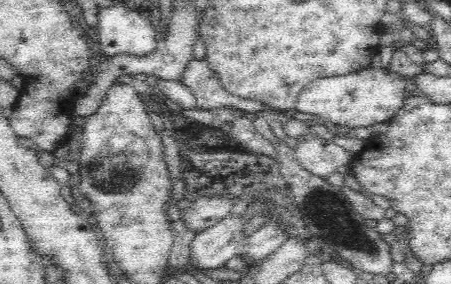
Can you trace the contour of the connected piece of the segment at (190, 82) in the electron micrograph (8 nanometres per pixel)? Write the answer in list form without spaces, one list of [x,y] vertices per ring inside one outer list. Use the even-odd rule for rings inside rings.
[[[205,57],[191,60],[184,68],[180,81],[191,90],[197,100],[196,107],[200,110],[215,111],[227,107],[256,113],[264,108],[257,100],[240,98],[228,92]]]

